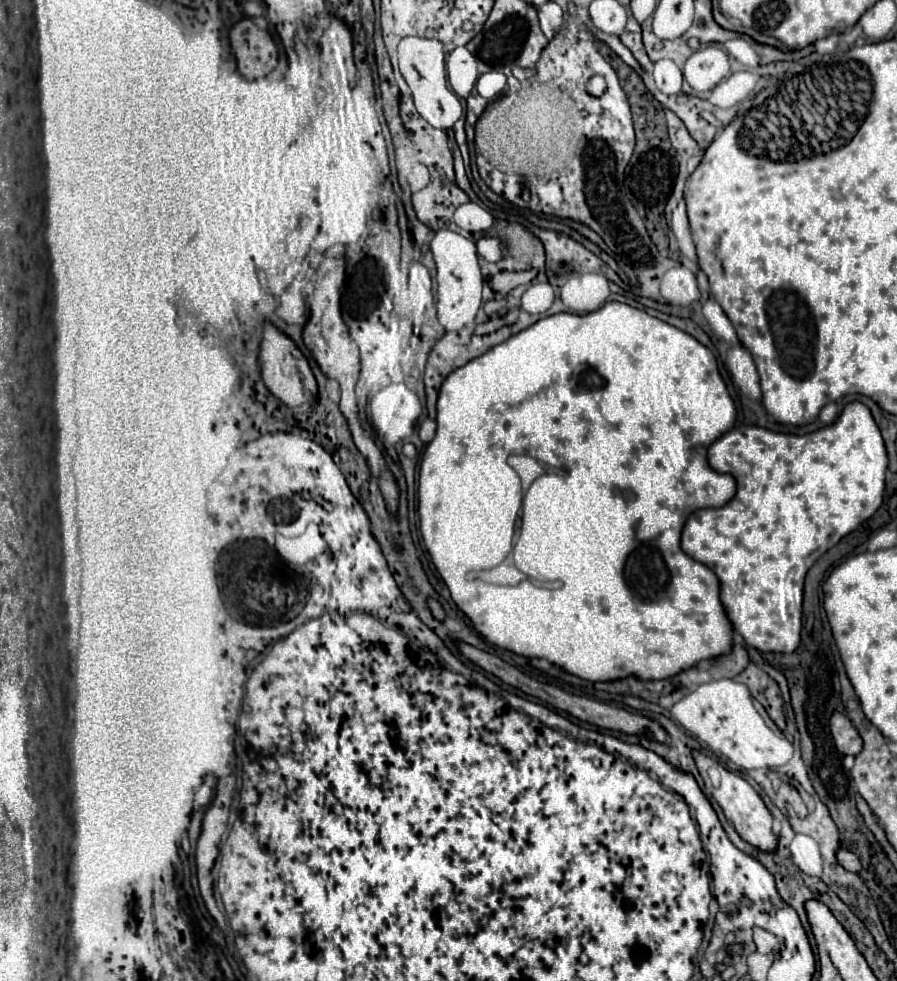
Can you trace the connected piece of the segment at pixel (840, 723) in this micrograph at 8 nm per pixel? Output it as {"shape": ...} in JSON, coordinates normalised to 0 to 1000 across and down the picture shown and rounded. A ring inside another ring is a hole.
{"shape":[[[935,726],[926,730],[926,750],[931,754],[931,762],[938,769],[949,769],[955,771],[962,765],[962,754],[953,740]]]}

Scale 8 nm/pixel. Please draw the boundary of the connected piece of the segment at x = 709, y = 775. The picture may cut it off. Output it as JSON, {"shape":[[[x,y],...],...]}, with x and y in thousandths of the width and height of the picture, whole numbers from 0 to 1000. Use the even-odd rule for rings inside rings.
{"shape":[[[775,765],[773,771],[775,771],[777,783],[781,787],[781,793],[786,797],[786,803],[799,815],[799,820],[804,822],[808,834],[817,840],[817,844],[822,846],[822,850],[831,858],[839,860],[842,864],[846,864],[851,869],[864,869],[864,860],[868,860],[868,852],[862,848],[862,830],[855,826],[853,818],[839,805],[839,801],[833,795],[828,795],[826,791],[819,791],[817,787],[808,785],[797,773],[790,773],[788,769],[784,769],[779,765]]]}

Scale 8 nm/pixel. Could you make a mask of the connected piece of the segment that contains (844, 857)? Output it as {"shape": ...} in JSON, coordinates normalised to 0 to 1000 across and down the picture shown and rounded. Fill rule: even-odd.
{"shape":[[[935,864],[935,866],[933,866],[933,877],[935,877],[935,881],[938,881],[942,887],[946,887],[946,889],[958,889],[958,887],[960,887],[958,875],[955,875],[949,866],[944,866],[944,864]]]}

